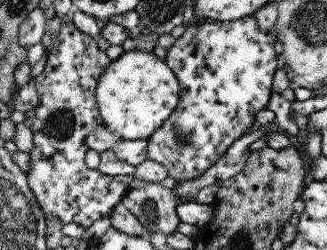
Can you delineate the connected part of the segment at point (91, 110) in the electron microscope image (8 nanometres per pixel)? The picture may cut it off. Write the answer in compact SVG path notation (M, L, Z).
M72 22L62 24L57 38L58 40L54 42L52 48L46 52L47 60L44 71L36 77L39 104L26 111L23 120L23 123L33 130L34 141L34 148L29 152L31 167L27 172L25 185L30 185L47 218L59 218L63 224L77 222L87 229L96 220L107 217L116 204L122 203L132 177L114 178L101 173L98 169L90 169L84 160L86 152L90 149L86 144L86 137L96 127L103 125L102 117L96 106L95 88L102 72L112 62L108 59L106 51L97 45L97 37L90 37L76 28Z

